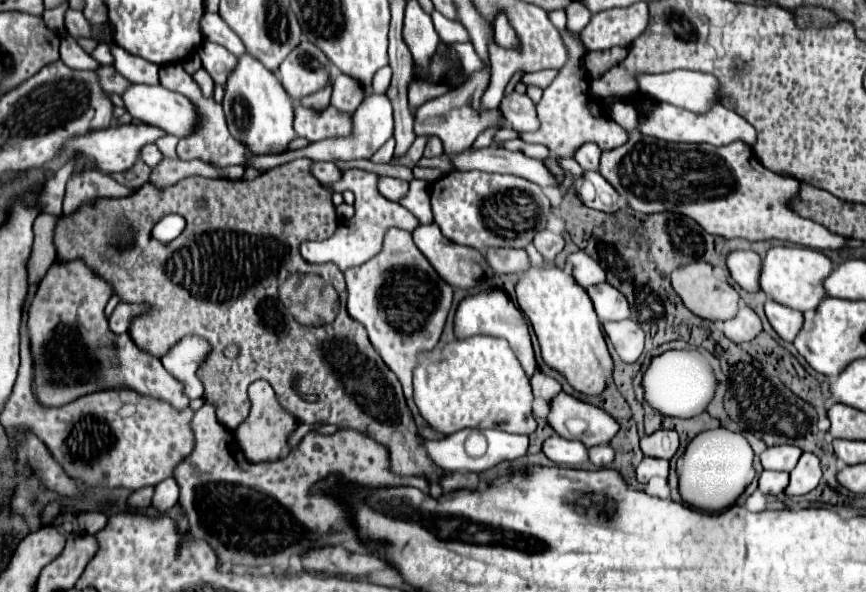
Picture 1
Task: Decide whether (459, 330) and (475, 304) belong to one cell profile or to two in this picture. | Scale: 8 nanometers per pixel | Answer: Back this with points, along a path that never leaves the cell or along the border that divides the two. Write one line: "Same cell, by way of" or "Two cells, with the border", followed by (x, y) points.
Same cell, by way of (468, 316)

